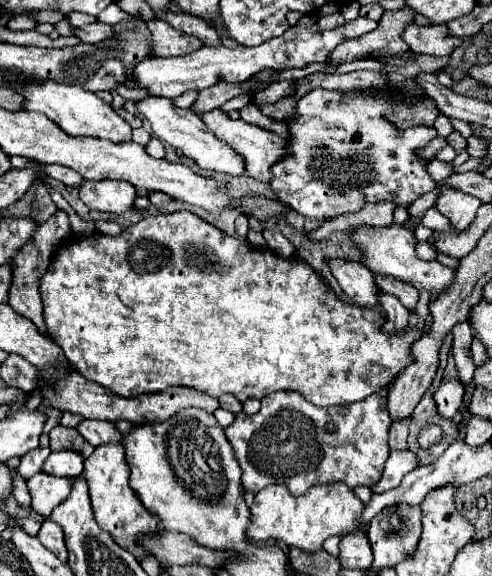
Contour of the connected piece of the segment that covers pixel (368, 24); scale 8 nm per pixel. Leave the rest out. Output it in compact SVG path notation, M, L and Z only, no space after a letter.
M355 18L351 22L345 22L343 26L335 30L319 30L315 24L313 26L291 26L281 34L279 38L271 38L261 46L255 48L225 48L225 46L201 46L199 50L179 56L179 58L149 58L137 64L135 76L137 76L137 86L147 88L153 96L163 96L163 98L175 98L187 90L203 90L209 86L215 86L217 82L231 82L231 84L243 84L251 80L255 74L263 70L283 70L283 68L305 68L307 64L313 62L325 62L341 42L359 38L371 30L375 30L377 22L369 18Z

